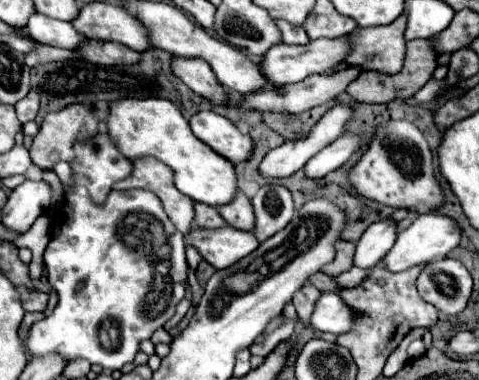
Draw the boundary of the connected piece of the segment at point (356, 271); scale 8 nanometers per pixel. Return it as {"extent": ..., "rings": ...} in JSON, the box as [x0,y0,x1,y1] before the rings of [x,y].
{"extent":[335,267,371,289],"rings":[[[351,267],[349,271],[341,273],[335,277],[335,283],[339,289],[347,289],[347,287],[357,287],[357,283],[361,283],[367,275],[369,275],[371,269],[359,269],[359,267]]]}

